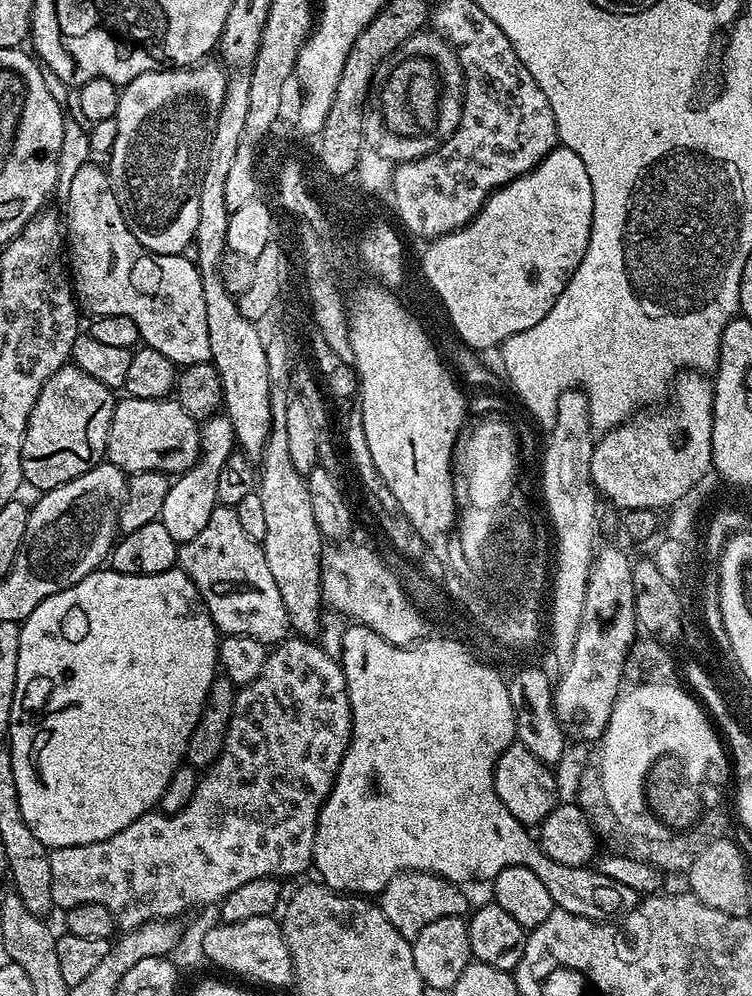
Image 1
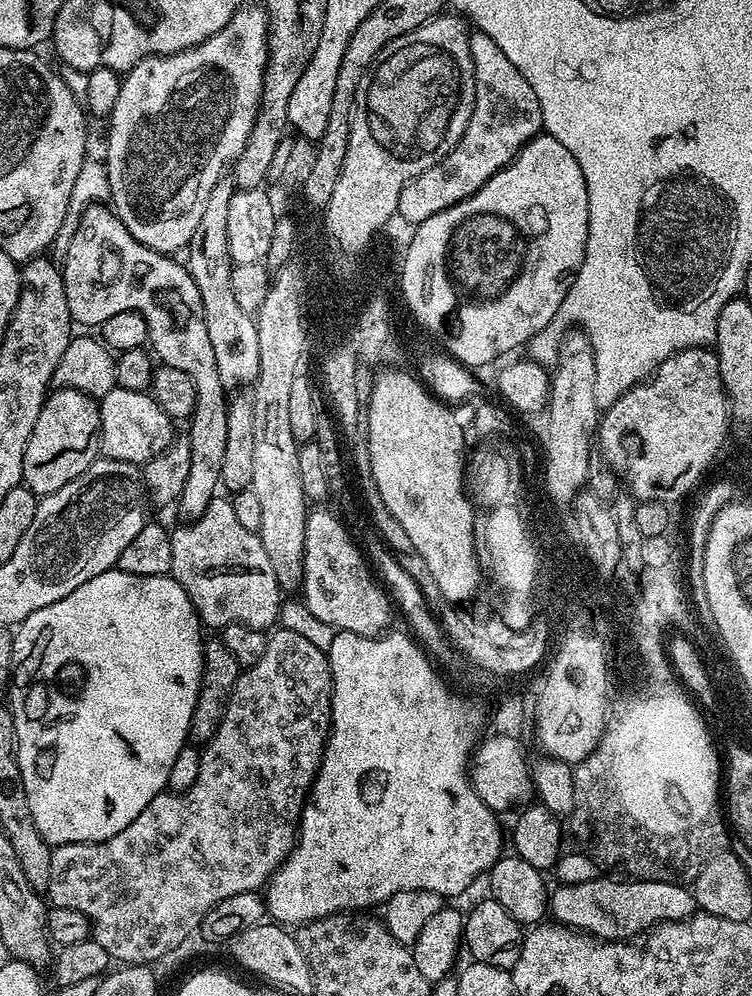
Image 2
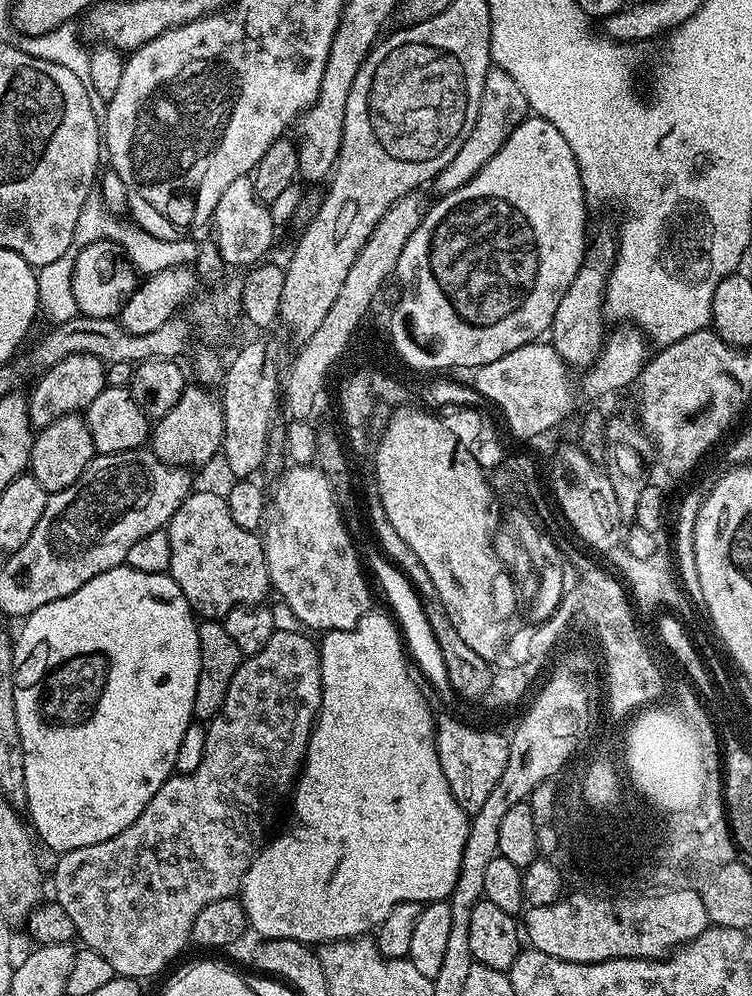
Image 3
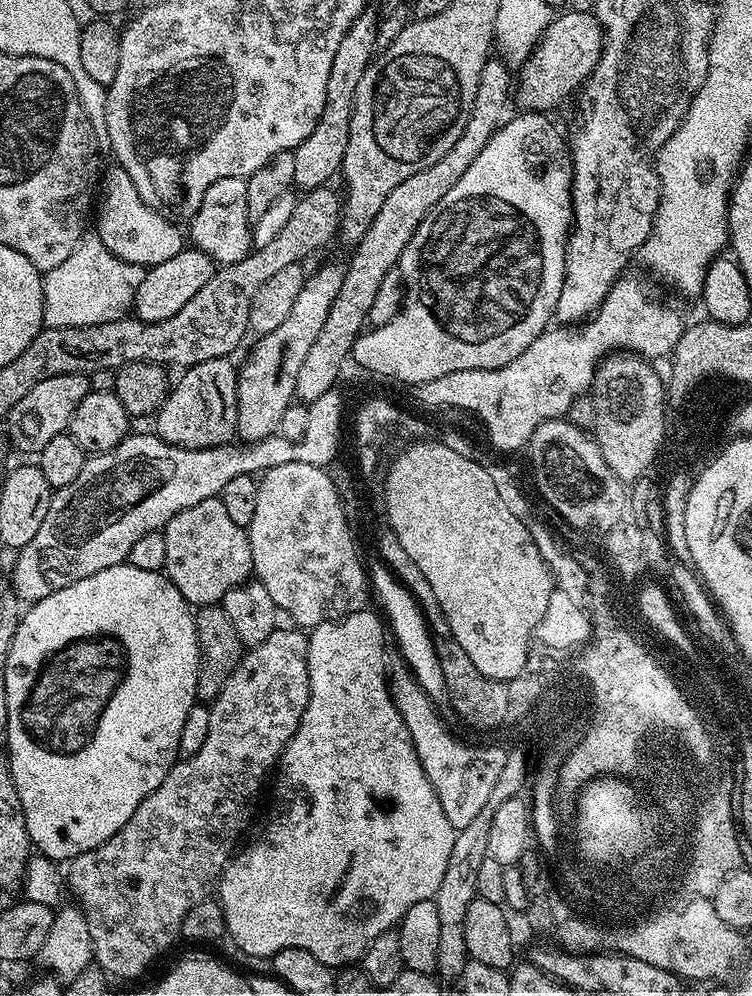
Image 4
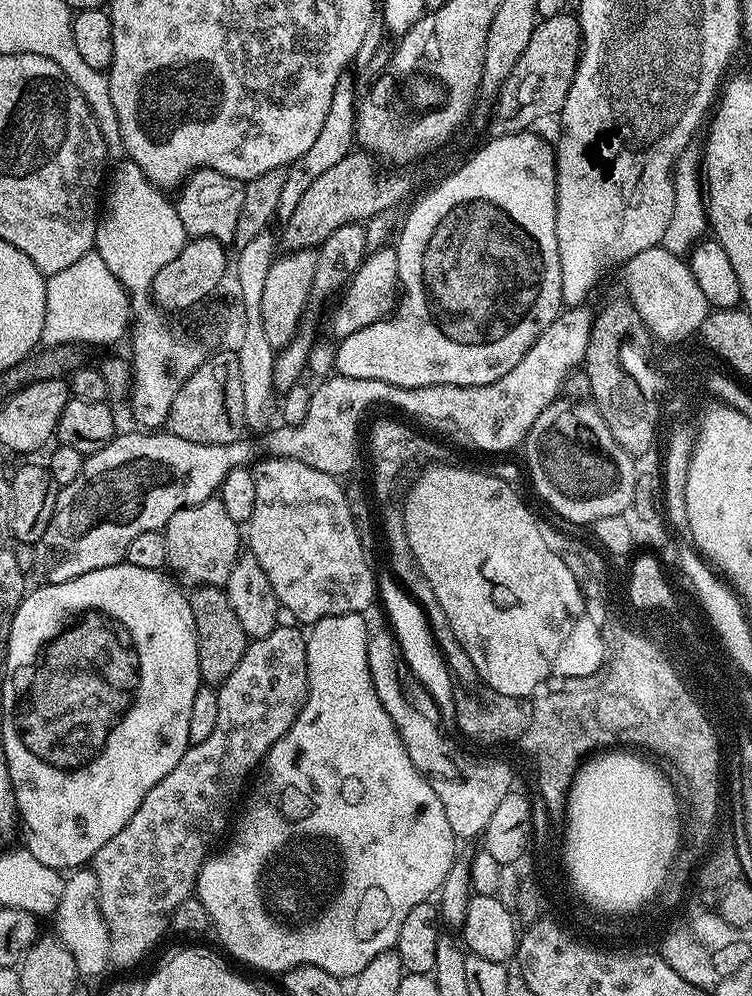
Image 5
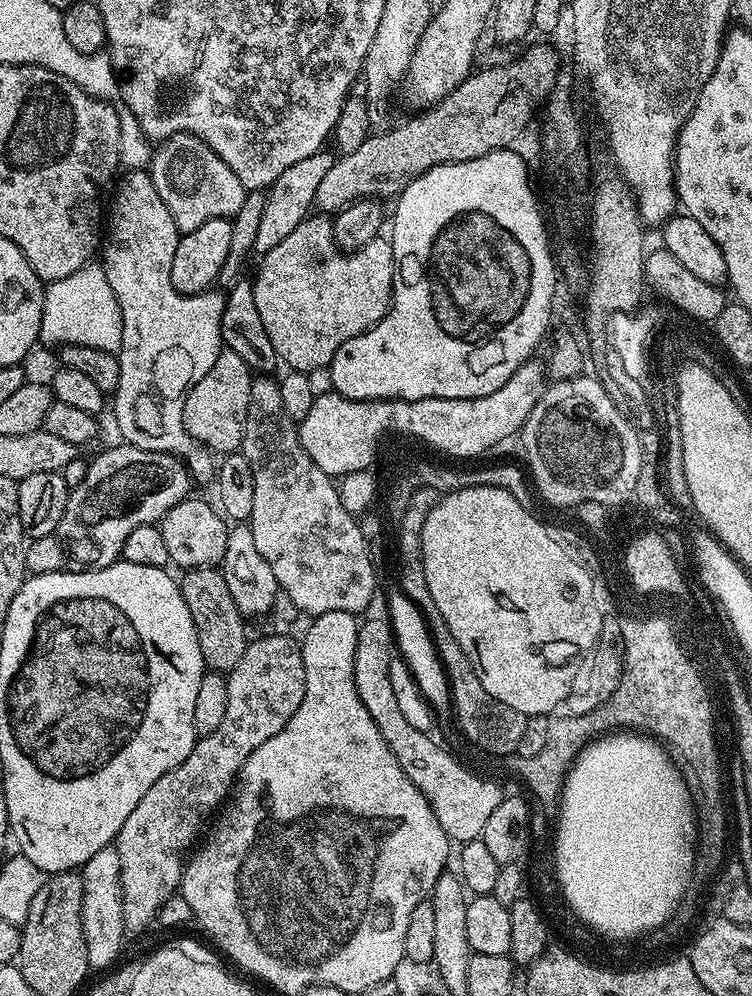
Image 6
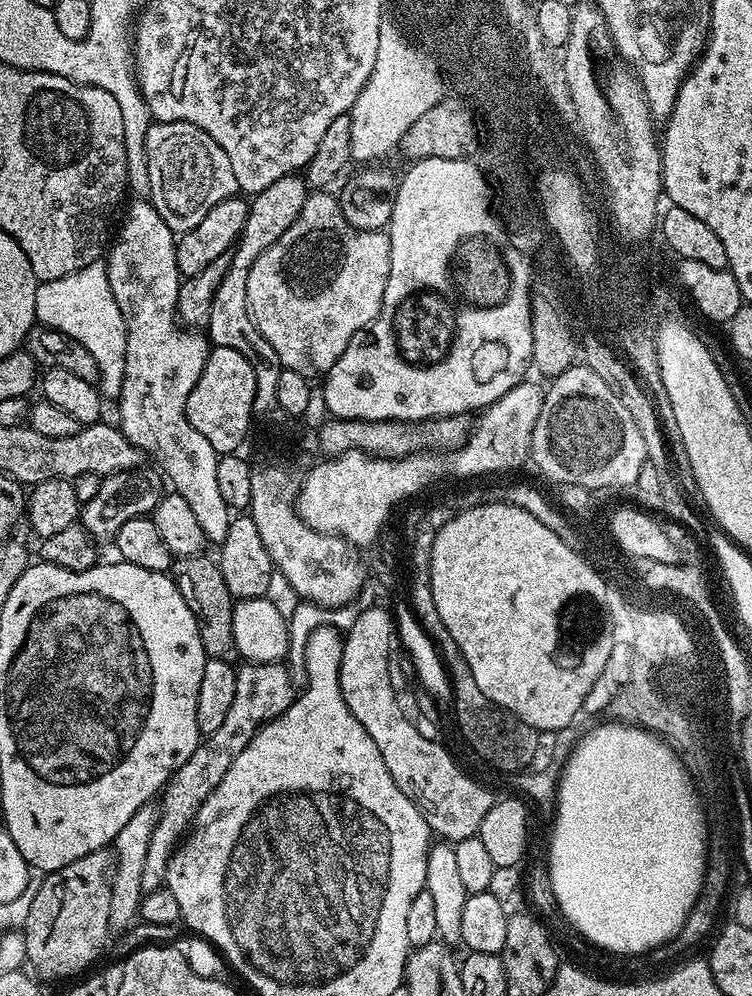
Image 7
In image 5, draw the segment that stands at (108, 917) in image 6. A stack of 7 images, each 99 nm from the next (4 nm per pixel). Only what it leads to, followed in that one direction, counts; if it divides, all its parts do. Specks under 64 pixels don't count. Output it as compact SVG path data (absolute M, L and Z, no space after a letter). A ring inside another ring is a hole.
M81 866L75 869L75 871L65 879L65 889L62 890L60 904L54 913L54 919L56 919L56 928L54 928L55 935L59 936L60 941L66 946L66 950L70 950L70 954L74 954L76 970L81 977L100 976L107 968L110 968L108 958L110 954L110 934L106 930L106 922L102 918L100 898L96 893L97 890L98 878L92 873L91 867Z

